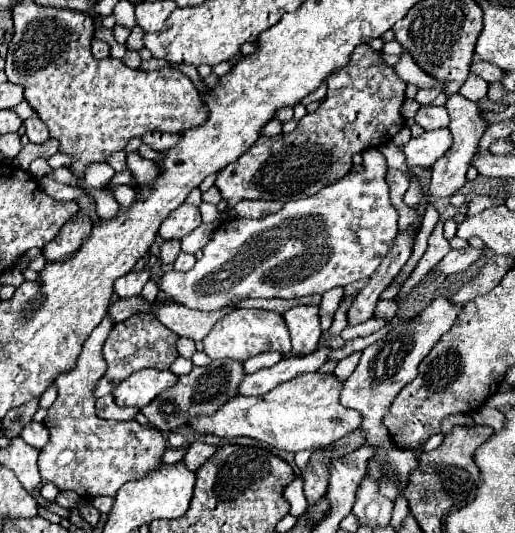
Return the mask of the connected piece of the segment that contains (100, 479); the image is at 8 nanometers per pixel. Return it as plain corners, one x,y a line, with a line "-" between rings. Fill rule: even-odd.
105,315
99,327
95,327
83,343
77,367
55,379
57,399
47,409
47,417
43,421
51,439
39,453
41,479
55,483
59,491
75,491
79,497
113,497
123,483
143,479
147,471
161,467
161,455
167,449
159,429
137,421
109,421
95,413
95,383
99,383
103,371
107,371
101,349
111,327
111,315

